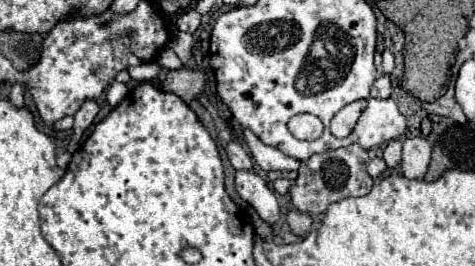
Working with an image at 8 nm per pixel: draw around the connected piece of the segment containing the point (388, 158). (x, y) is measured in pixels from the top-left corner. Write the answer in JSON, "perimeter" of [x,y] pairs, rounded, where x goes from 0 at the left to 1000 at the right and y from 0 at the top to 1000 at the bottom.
{"perimeter":[[[840,523],[823,530],[823,538],[811,553],[811,568],[806,568],[806,598],[811,598],[815,628],[832,628],[832,620],[840,620],[840,605],[844,605],[844,530],[840,530]]]}

